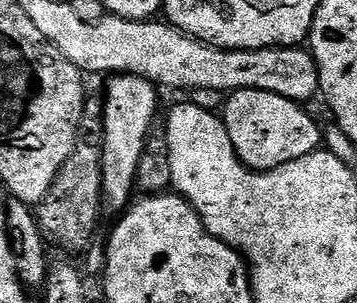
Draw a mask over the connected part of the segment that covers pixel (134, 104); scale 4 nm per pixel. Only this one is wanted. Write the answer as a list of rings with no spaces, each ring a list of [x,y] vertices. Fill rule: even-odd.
[[[116,75],[111,78],[108,90],[102,94],[104,102],[104,154],[102,155],[102,187],[104,188],[103,204],[112,209],[124,211],[129,208],[133,200],[132,191],[137,188],[136,172],[139,159],[142,158],[145,142],[153,132],[152,124],[156,121],[156,93],[157,86],[145,77],[131,75]]]

